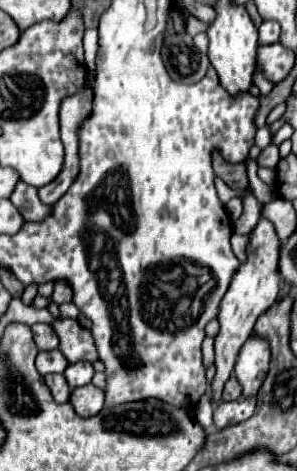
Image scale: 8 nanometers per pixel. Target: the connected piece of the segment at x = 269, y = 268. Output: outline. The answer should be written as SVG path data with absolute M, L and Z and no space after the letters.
M263 215L259 217L255 229L249 233L249 243L247 243L247 261L243 261L233 279L231 285L219 305L219 333L215 337L215 379L213 379L213 399L219 401L221 399L221 391L225 381L229 379L229 375L233 373L233 365L237 361L239 349L243 347L243 343L249 339L253 325L257 321L257 317L271 307L277 301L279 289L281 289L281 279L279 279L279 271L277 271L277 261L279 261L279 237L275 233L275 227L269 219L265 219Z

